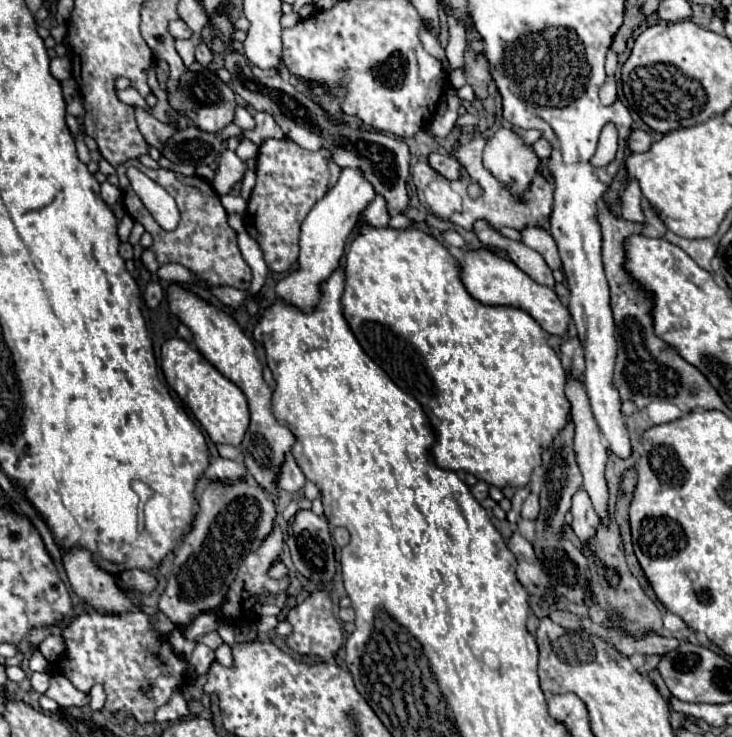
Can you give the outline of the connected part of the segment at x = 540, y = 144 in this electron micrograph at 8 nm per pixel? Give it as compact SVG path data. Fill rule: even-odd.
M540 137L532 147L534 147L534 153L536 153L540 159L548 159L548 157L552 155L552 145L550 145L550 141L544 139L544 137Z

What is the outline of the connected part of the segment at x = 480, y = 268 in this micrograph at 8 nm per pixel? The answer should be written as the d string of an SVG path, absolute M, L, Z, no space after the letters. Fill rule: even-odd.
M488 249L466 251L462 261L462 283L468 289L468 293L484 305L510 305L530 313L538 321L538 325L550 335L566 335L568 325L572 321L570 311L566 309L566 305L562 305L560 297L552 287L538 285L512 261L492 255L492 251Z

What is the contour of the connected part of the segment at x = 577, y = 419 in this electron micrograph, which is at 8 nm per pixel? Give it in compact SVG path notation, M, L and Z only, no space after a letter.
M568 381L566 383L566 397L572 405L572 421L576 425L576 437L574 437L574 449L576 449L576 457L578 457L578 465L580 465L580 471L584 475L584 489L588 491L592 503L594 503L594 509L596 513L600 515L602 521L608 521L608 515L606 515L606 499L608 499L608 487L606 487L606 481L604 481L604 465L606 465L606 443L604 443L604 437L602 437L602 431L592 415L592 409L590 409L590 403L588 403L588 397L586 397L586 391L584 391L584 385L580 381Z

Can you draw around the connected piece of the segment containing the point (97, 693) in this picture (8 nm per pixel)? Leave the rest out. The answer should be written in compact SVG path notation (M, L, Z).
M96 683L96 685L90 689L90 697L92 697L92 701L90 701L92 709L100 711L100 709L104 707L104 703L106 703L106 691L104 691L104 687Z

